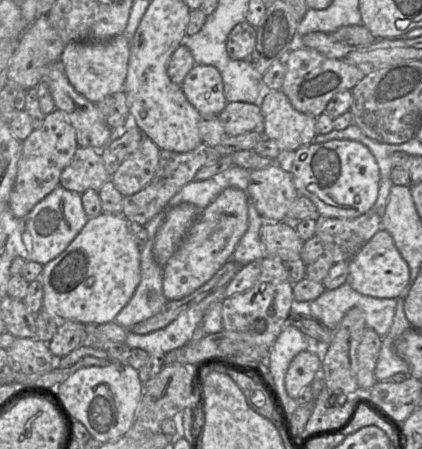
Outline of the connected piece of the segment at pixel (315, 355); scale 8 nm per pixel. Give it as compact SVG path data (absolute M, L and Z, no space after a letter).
M314 343L311 349L298 353L289 364L285 388L291 398L296 399L313 382L315 373L322 365L322 349L321 344Z

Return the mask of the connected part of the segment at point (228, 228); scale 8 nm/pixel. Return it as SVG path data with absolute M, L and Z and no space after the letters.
M235 187L224 189L200 211L175 253L163 267L163 295L168 301L180 300L208 282L228 262L248 228L247 194Z

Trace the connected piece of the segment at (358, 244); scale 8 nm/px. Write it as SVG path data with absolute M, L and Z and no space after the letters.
M371 209L354 219L319 216L316 220L315 235L323 243L324 255L335 264L350 261L380 230L381 216Z

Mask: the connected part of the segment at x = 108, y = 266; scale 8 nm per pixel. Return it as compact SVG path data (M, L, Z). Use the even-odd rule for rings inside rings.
M102 212L90 217L82 230L56 258L43 266L38 279L43 284L43 309L58 320L72 320L85 325L103 325L115 320L116 315L132 298L141 280L140 247L134 241L128 221L122 214Z

